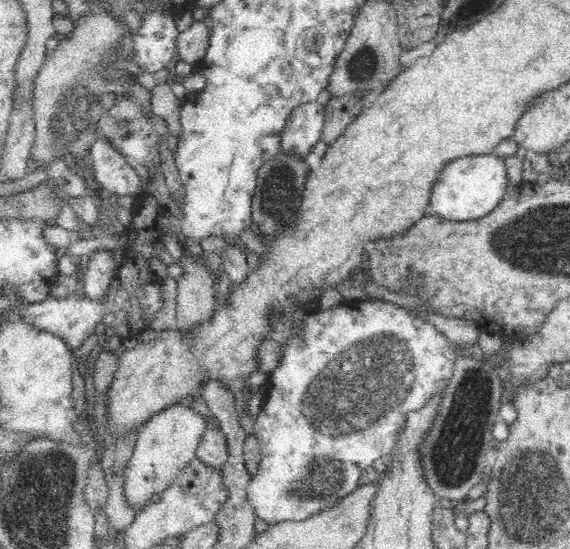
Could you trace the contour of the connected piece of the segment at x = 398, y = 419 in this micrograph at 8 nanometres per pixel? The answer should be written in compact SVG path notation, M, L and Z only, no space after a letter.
M344 299L335 308L312 312L304 321L303 332L297 331L297 325L291 314L274 314L272 331L268 335L268 339L282 344L284 352L279 364L275 366L274 372L267 380L269 388L267 388L266 398L254 422L253 435L259 440L261 461L256 475L250 480L250 486L247 489L248 499L254 508L256 517L263 520L268 526L285 522L285 520L297 522L307 520L307 518L315 516L319 510L337 504L341 498L345 498L347 494L351 494L355 488L358 488L361 470L371 467L373 462L379 458L388 458L396 449L396 440L404 427L406 414L409 411L420 409L427 399L431 399L431 396L439 394L448 386L453 374L453 363L461 352L461 349L456 344L449 342L445 334L441 334L431 322L411 314L405 308L399 308L399 305L381 299L373 301Z

